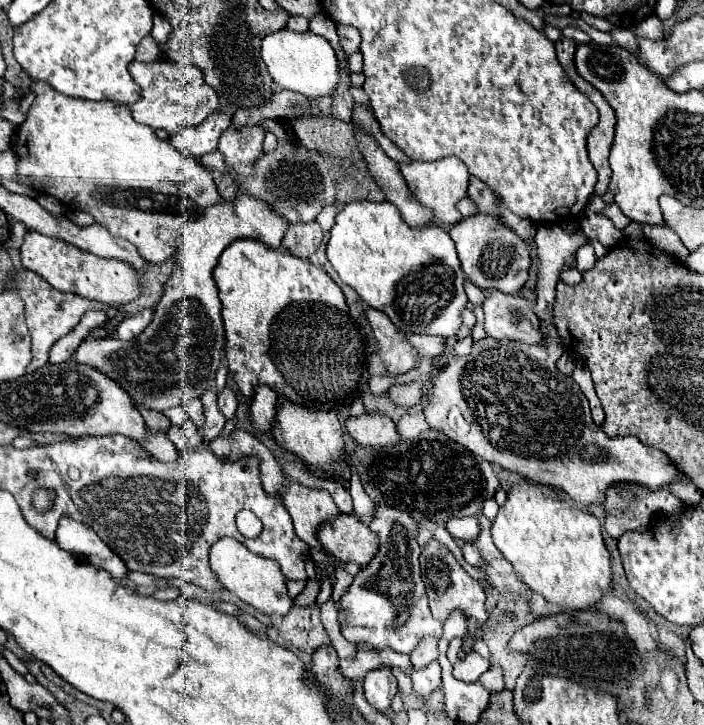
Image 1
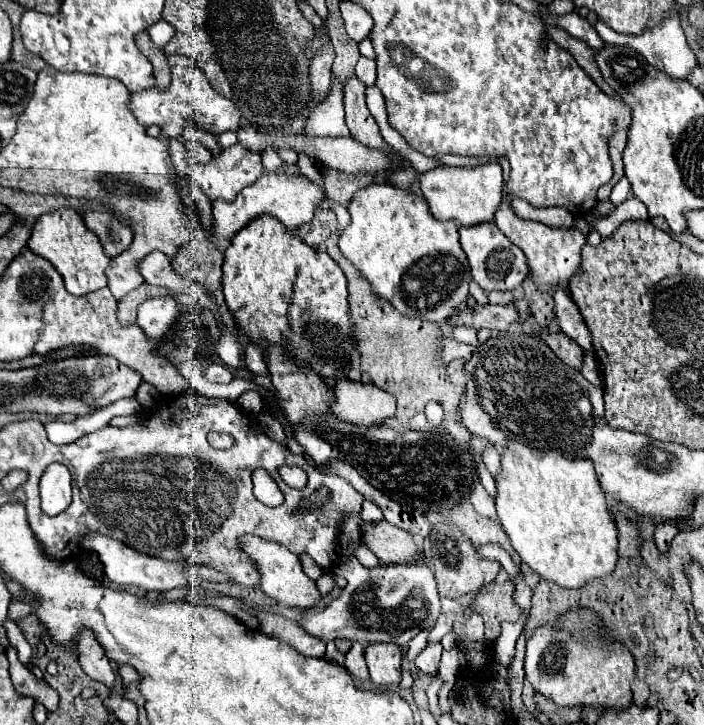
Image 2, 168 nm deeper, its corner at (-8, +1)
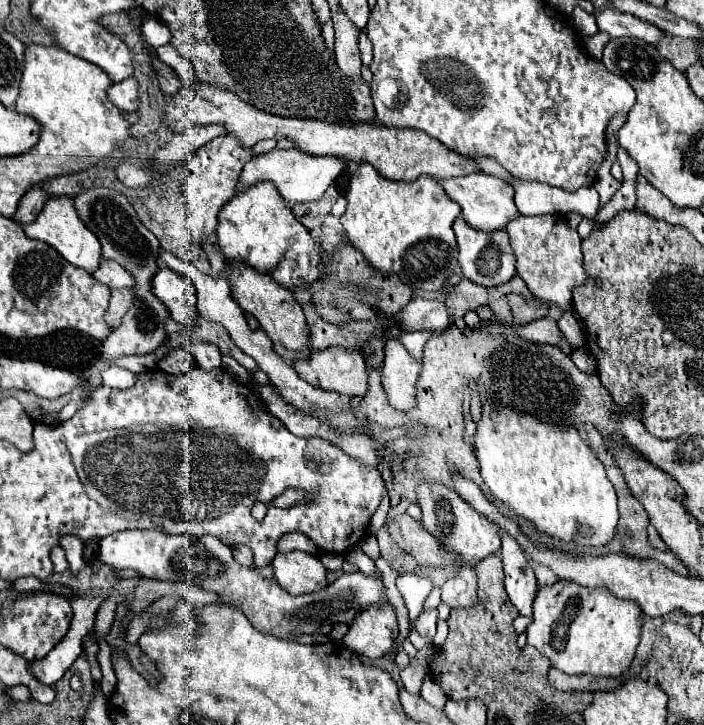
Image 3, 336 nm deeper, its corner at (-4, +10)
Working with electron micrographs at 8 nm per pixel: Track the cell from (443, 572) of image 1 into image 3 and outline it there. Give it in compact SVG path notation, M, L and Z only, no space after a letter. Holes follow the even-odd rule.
M420 484L418 486L418 504L422 508L422 524L434 538L438 538L440 546L456 554L456 566L476 566L482 558L496 554L500 550L500 536L496 534L496 524L486 516L478 514L468 502L464 502L454 490L438 484Z

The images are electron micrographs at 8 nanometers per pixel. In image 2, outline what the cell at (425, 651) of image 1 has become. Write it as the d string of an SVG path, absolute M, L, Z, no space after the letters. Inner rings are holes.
M442 613L434 627L430 629L430 635L428 635L428 641L440 641L450 629L452 629L452 623L454 623L454 613Z

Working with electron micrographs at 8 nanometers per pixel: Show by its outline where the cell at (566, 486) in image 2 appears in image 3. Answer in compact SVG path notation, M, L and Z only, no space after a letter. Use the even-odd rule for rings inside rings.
M482 402L482 420L478 422L478 430L476 430L476 458L480 462L480 474L490 490L490 494L494 496L496 502L504 504L510 514L518 516L518 518L524 518L528 522L532 522L532 526L538 530L538 534L544 534L544 536L554 536L566 544L574 542L578 546L588 546L588 548L600 548L600 546L606 546L612 538L614 538L614 532L616 532L616 524L618 524L618 506L616 506L616 492L612 488L612 484L608 482L606 478L606 472L604 472L604 466L600 464L600 460L596 458L596 454L592 452L592 448L588 448L588 444L582 440L582 436L578 434L578 430L570 430L570 428L558 428L554 424L548 424L548 422L538 422L538 418L532 418L528 414L520 414L516 410L510 410L508 406L496 406L494 402Z

